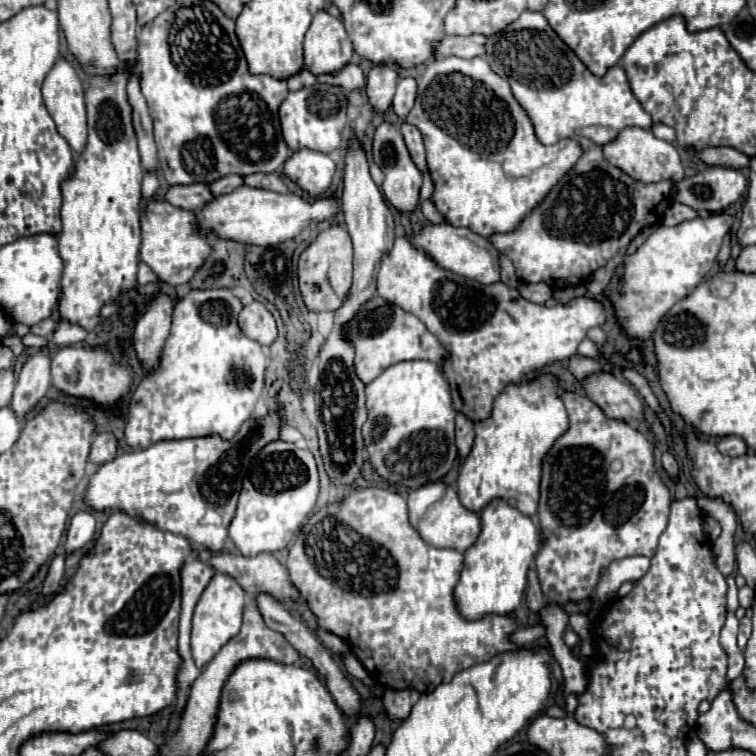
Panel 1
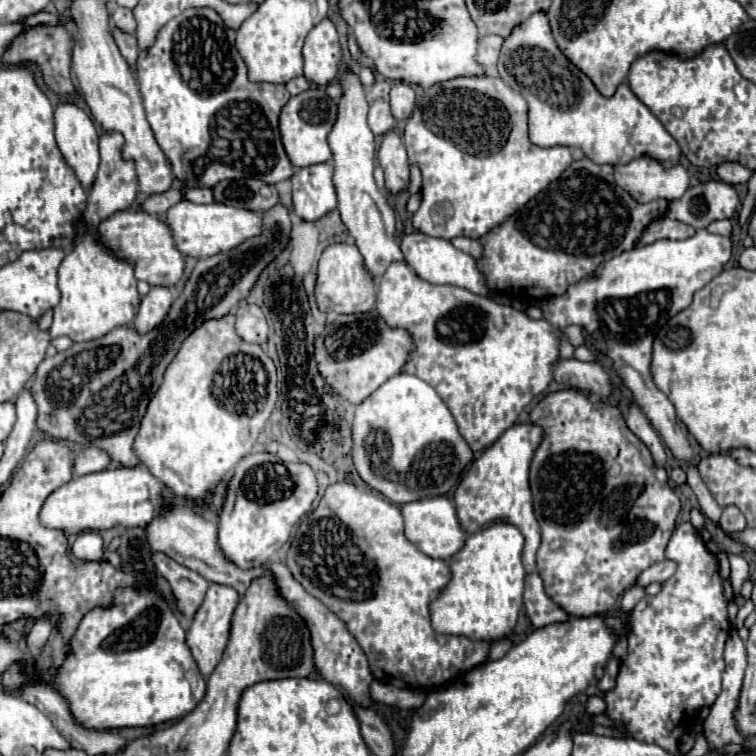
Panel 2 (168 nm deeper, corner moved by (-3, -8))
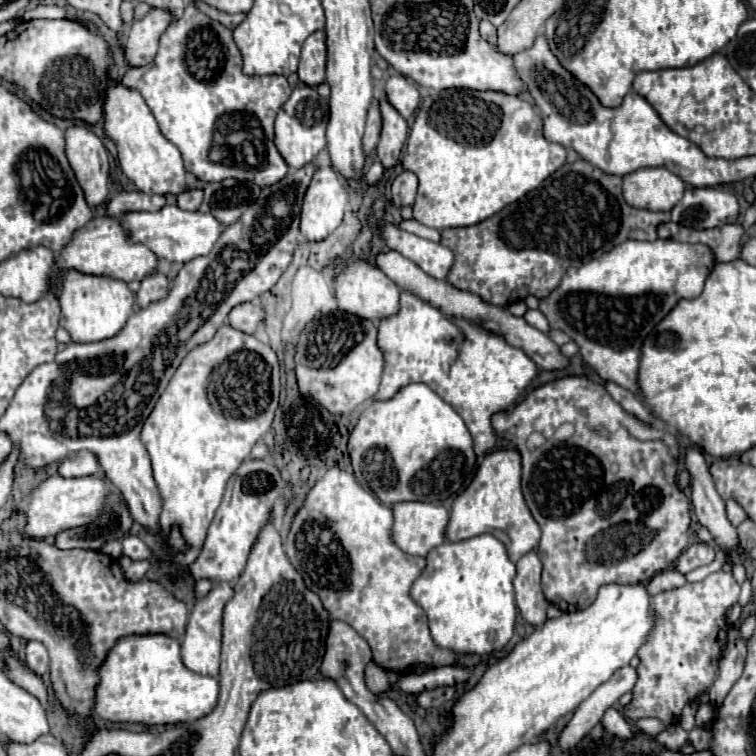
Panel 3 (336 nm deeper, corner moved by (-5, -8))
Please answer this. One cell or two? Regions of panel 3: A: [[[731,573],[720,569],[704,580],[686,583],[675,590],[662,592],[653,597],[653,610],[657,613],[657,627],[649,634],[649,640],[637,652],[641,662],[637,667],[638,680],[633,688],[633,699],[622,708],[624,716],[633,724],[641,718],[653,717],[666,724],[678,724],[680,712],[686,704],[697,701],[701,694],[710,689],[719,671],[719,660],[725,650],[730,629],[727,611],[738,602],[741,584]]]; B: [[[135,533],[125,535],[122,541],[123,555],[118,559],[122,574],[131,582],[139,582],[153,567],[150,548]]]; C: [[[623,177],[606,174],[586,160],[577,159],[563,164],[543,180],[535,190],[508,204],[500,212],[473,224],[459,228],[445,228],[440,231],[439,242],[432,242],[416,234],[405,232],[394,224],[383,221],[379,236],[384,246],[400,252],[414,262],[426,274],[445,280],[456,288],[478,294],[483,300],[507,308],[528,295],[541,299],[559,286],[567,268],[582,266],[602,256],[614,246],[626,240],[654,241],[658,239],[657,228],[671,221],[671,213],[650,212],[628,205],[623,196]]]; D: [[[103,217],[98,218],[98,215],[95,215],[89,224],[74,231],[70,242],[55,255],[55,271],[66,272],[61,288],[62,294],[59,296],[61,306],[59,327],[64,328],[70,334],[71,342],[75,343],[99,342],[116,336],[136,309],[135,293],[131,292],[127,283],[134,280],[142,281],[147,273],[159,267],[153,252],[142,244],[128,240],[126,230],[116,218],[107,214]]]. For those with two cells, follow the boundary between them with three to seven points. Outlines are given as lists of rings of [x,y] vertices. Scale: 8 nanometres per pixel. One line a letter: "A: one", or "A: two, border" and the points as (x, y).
A: one
B: two, border (123, 555), (127, 555), (135, 560), (149, 558), (151, 560)
C: two, border (438, 242), (445, 245), (453, 254), (453, 264), (446, 272), (445, 278)
D: two, border (66, 273), (70, 269), (75, 269), (81, 273), (121, 279), (126, 283)

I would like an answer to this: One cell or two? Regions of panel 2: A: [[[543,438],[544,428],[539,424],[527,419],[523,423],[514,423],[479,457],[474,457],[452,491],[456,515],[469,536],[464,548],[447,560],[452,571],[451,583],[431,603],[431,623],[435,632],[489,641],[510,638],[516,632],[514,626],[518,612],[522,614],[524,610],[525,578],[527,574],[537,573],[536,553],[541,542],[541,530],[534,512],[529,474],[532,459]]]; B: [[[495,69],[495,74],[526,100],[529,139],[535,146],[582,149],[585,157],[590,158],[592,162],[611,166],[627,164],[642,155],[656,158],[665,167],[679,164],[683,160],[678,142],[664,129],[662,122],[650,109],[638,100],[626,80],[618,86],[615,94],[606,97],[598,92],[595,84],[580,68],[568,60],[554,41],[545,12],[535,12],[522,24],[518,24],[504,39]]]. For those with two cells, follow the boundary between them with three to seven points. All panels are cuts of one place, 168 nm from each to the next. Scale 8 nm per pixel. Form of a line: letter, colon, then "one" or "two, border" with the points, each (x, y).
A: two, border (469, 535), (492, 522), (507, 520), (523, 535), (521, 559), (527, 573)
B: one

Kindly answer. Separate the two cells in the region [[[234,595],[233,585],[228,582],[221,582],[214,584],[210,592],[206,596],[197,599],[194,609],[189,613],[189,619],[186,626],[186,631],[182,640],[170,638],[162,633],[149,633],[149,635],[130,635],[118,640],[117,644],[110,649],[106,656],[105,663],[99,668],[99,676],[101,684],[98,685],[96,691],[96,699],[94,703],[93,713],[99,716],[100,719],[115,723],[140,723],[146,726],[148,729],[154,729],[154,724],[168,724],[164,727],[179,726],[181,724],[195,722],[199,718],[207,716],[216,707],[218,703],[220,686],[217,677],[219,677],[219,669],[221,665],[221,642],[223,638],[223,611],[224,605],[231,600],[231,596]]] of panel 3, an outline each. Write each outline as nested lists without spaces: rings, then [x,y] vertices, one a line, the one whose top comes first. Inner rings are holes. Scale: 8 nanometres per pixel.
[[[221,582],[214,584],[206,596],[195,602],[194,609],[189,613],[184,637],[180,640],[181,658],[186,668],[205,676],[219,677],[224,605],[233,595],[233,585]]]
[[[162,633],[130,635],[118,640],[108,652],[105,663],[99,668],[99,676],[101,684],[96,691],[93,713],[112,723],[140,723],[148,729],[154,729],[150,727],[154,724],[168,724],[164,727],[179,726],[210,714],[219,699],[220,686],[217,677],[198,674],[186,668],[181,658],[180,640]]]

